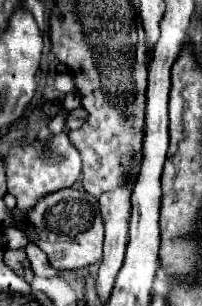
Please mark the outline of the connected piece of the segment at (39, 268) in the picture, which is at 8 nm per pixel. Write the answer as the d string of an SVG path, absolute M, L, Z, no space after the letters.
M32 242L26 244L24 252L26 252L26 256L28 256L28 260L30 260L30 266L32 266L32 272L34 272L36 276L50 278L50 276L56 276L56 274L58 274L58 270L54 270L54 268L48 264L44 252L42 252L36 244L32 244Z

